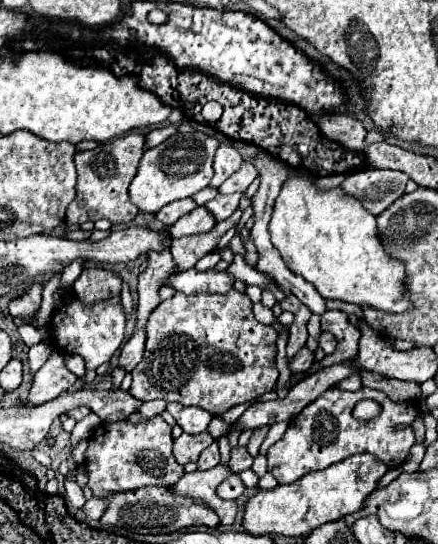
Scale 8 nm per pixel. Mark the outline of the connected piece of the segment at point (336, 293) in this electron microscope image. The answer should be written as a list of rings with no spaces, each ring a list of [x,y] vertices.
[[[294,173],[290,179],[284,181],[282,191],[276,199],[274,213],[268,225],[272,235],[274,247],[280,251],[284,263],[296,275],[302,275],[308,283],[316,287],[316,291],[324,299],[342,299],[348,303],[370,305],[374,309],[398,313],[410,309],[410,301],[406,297],[406,283],[404,283],[404,267],[396,259],[390,259],[376,235],[376,217],[370,215],[358,199],[346,195],[342,187],[336,189],[318,189],[316,179],[312,173]]]

